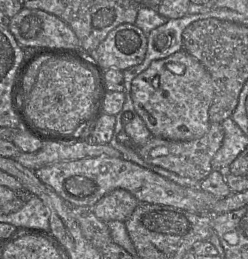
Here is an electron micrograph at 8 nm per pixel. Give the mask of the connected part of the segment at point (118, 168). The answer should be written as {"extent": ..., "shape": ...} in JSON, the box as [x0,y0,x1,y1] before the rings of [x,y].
{"extent":[34,157,218,215],"shape":[[[91,157],[60,162],[34,171],[35,175],[52,188],[70,206],[92,208],[105,195],[116,189],[130,192],[139,203],[171,206],[196,215],[210,215],[218,198],[201,189],[184,187],[157,173],[122,157]]]}

